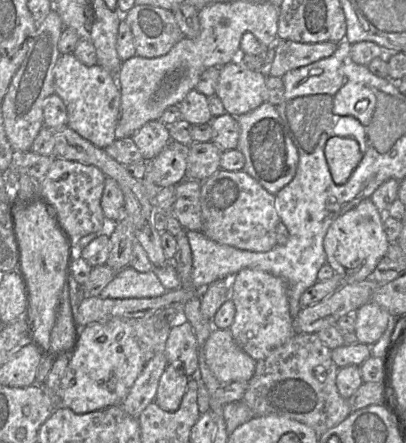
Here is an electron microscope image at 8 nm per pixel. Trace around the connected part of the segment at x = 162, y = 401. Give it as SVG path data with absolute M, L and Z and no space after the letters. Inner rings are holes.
M168 364L159 380L155 397L157 405L167 412L178 410L186 393L189 379L184 372Z

